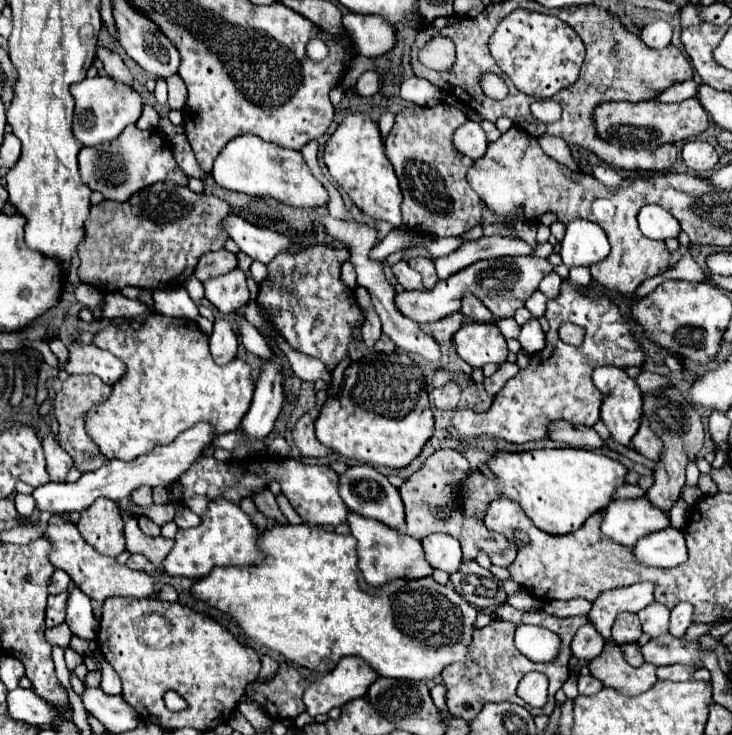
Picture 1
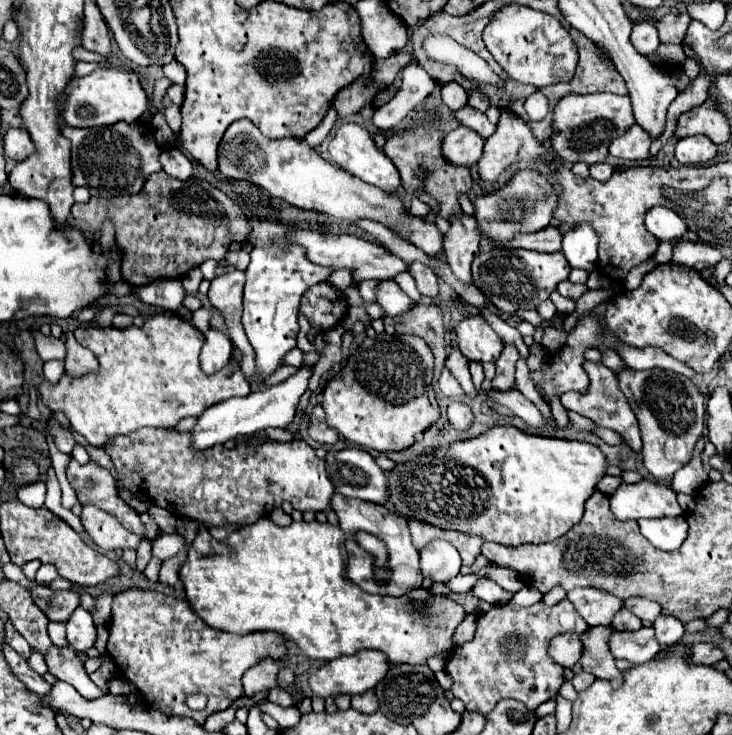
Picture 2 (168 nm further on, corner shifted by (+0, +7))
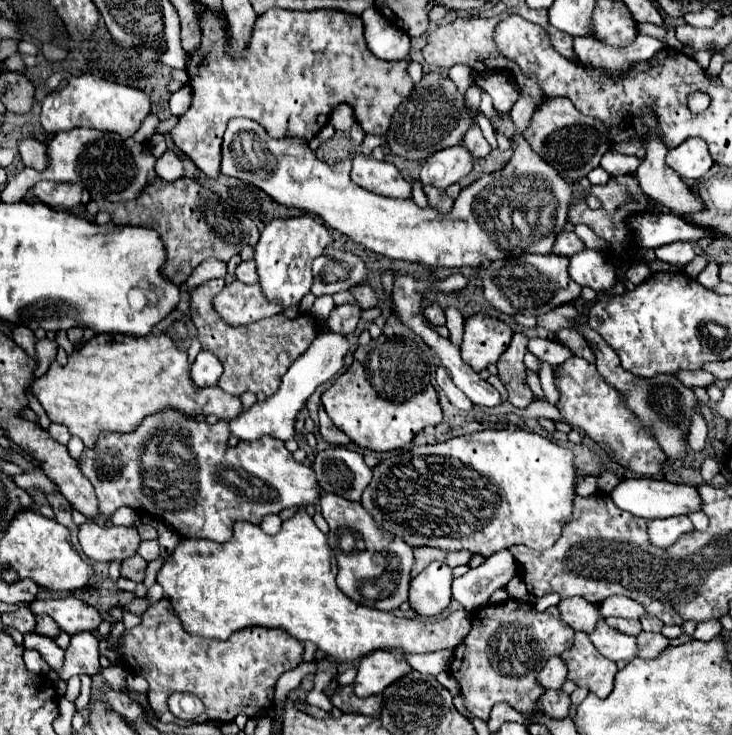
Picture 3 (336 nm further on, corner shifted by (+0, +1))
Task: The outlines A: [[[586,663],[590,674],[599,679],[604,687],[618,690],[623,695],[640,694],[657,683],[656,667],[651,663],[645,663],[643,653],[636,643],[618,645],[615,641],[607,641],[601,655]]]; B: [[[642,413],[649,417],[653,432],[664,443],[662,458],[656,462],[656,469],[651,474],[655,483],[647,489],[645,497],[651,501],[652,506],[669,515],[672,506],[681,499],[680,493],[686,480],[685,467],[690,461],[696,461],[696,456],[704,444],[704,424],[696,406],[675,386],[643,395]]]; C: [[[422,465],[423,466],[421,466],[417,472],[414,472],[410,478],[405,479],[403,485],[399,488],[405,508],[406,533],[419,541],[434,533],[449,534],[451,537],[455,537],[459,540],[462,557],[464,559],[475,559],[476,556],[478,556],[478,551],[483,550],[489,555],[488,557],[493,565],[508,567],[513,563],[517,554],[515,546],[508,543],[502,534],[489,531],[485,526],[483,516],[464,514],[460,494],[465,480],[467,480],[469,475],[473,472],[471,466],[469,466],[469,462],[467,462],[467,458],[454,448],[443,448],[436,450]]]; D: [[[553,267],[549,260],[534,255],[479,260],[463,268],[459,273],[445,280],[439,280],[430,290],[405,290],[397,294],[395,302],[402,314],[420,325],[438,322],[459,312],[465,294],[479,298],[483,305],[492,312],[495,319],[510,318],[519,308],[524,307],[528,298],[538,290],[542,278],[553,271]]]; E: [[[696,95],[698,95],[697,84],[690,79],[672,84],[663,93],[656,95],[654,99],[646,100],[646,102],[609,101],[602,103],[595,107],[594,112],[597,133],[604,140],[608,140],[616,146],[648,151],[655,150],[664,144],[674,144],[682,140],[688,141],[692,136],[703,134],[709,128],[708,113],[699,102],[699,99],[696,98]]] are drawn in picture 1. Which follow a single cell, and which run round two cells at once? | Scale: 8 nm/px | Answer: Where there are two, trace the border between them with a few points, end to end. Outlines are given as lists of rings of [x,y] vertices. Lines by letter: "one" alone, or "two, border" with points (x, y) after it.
A: two, border (620, 645), (620, 652), (631, 665), (640, 666), (645, 663)
B: one
C: one
D: one
E: two, border (695, 97), (688, 97), (678, 102), (664, 102), (655, 98)

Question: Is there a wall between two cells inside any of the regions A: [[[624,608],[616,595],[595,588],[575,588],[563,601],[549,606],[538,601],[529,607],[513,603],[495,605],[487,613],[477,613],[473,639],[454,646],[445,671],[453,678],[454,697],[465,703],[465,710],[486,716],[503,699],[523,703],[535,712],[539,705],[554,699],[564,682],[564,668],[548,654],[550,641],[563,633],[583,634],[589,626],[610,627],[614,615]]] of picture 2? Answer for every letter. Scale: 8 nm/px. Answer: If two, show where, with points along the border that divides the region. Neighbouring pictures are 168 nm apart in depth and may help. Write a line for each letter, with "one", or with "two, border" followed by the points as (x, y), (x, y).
A: two, border (565, 598), (577, 611), (589, 625)

